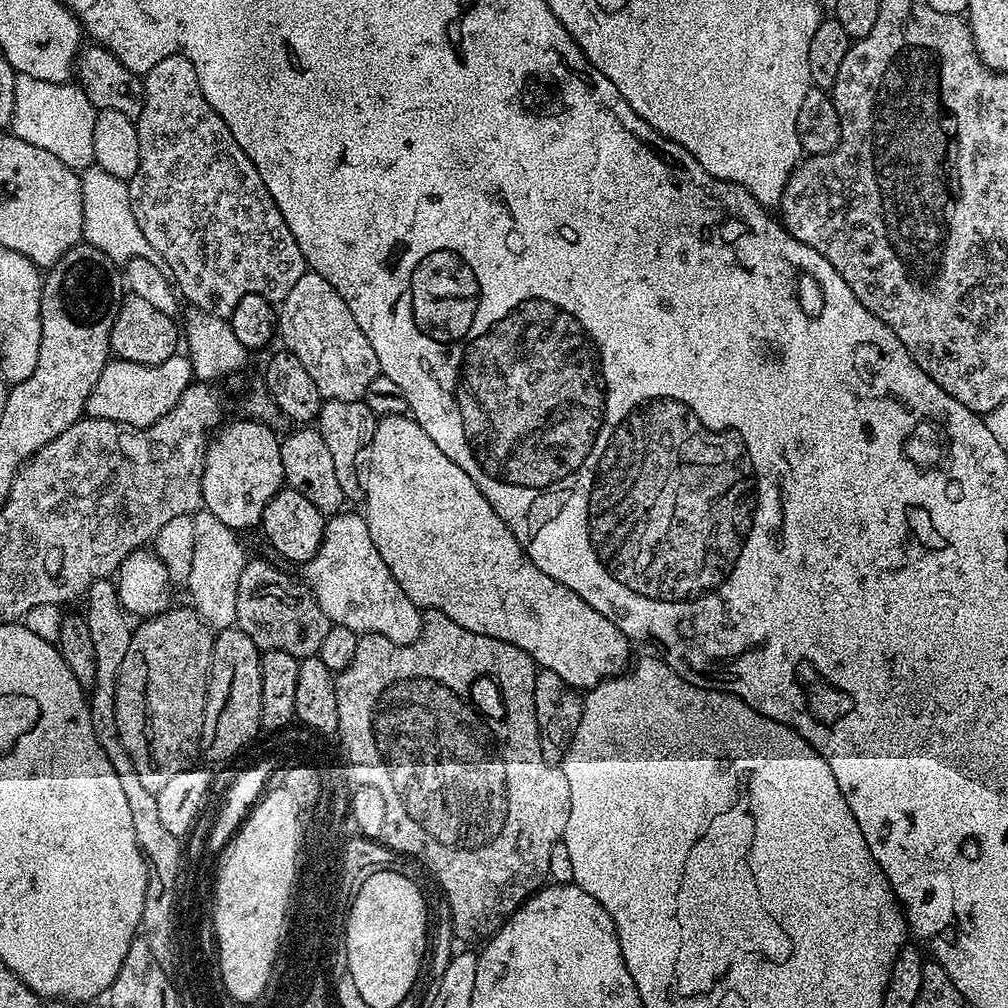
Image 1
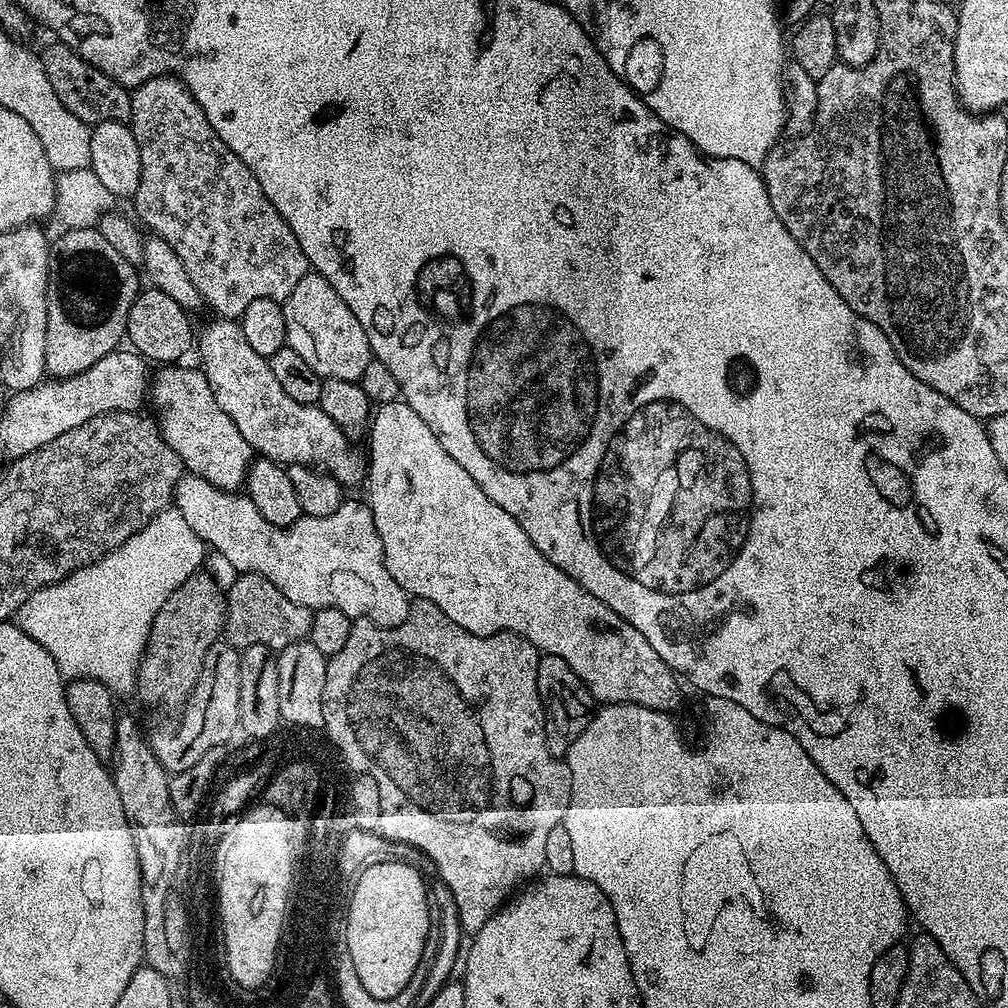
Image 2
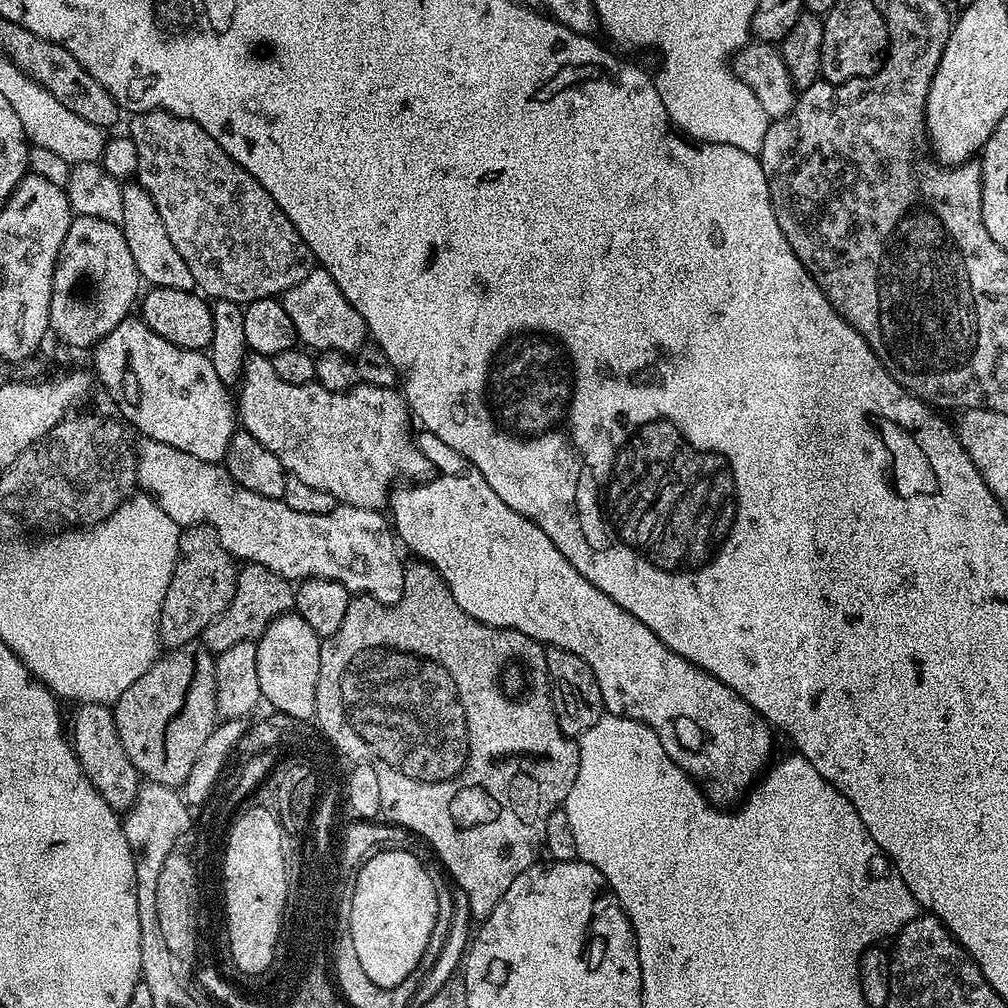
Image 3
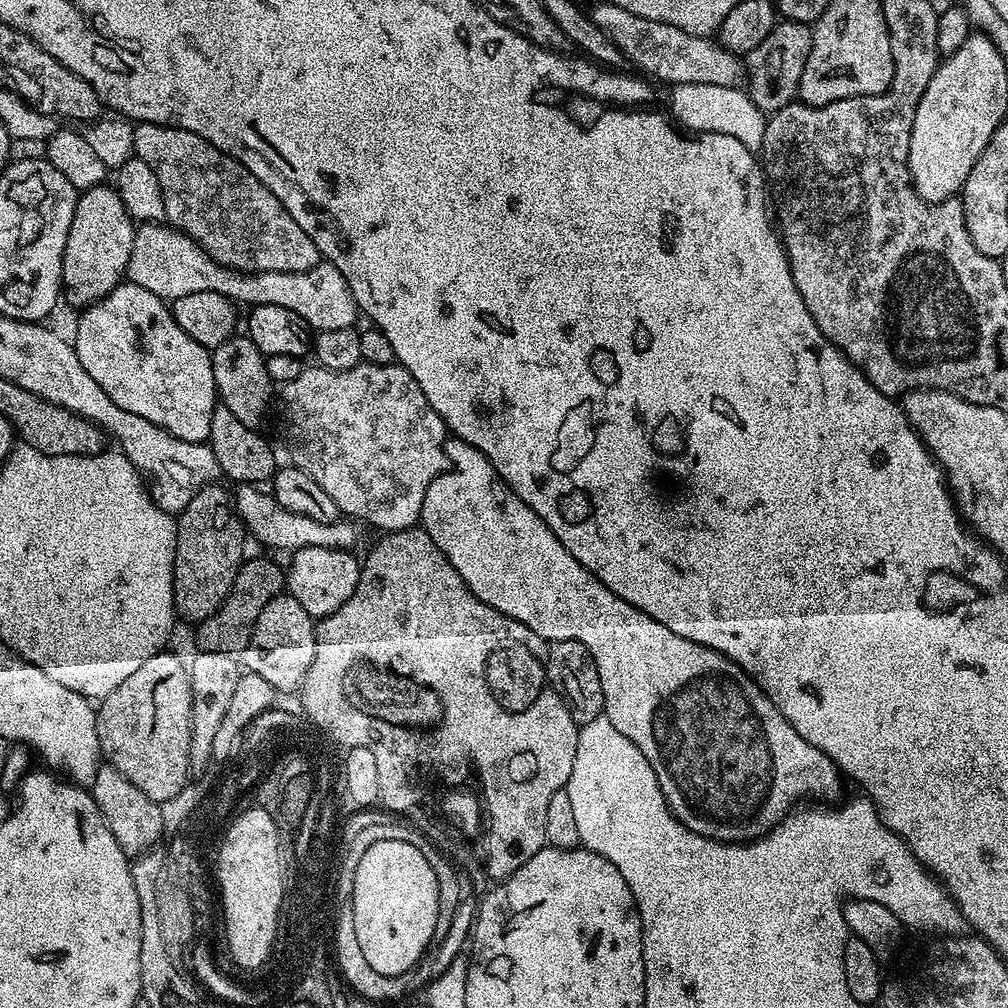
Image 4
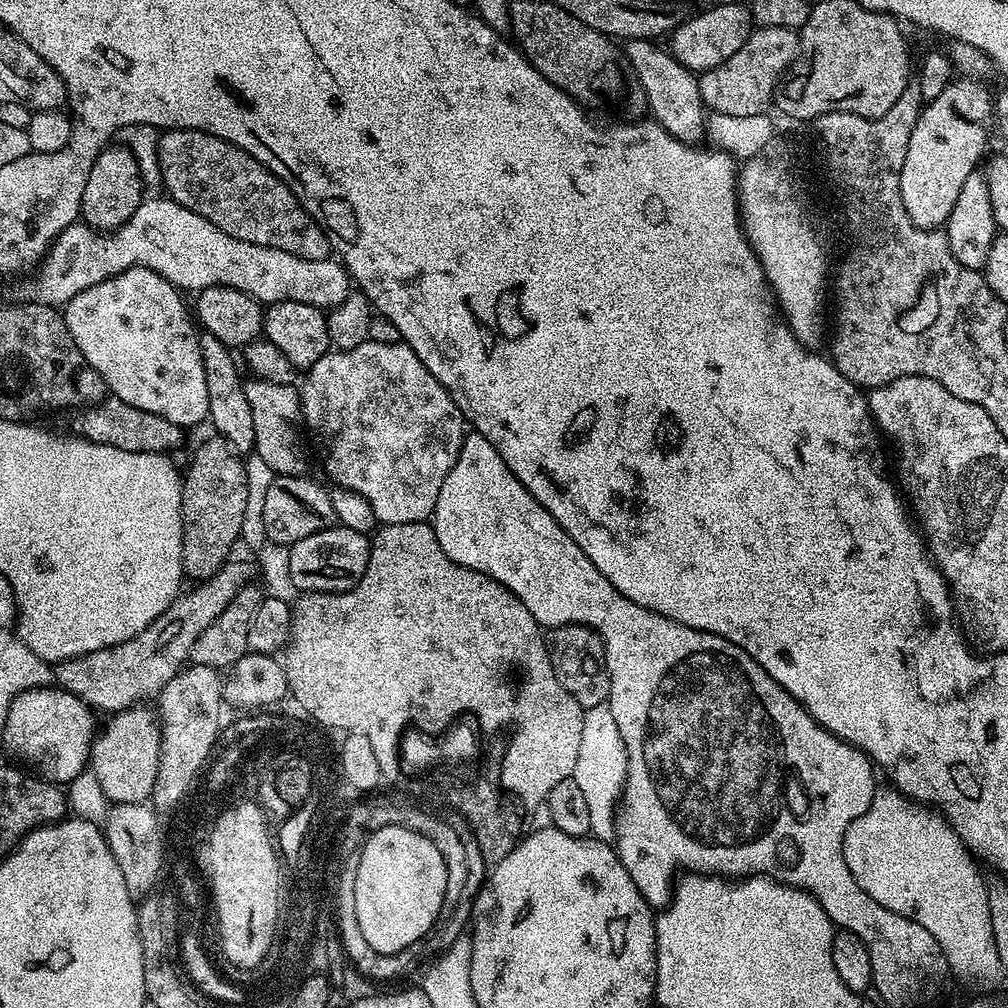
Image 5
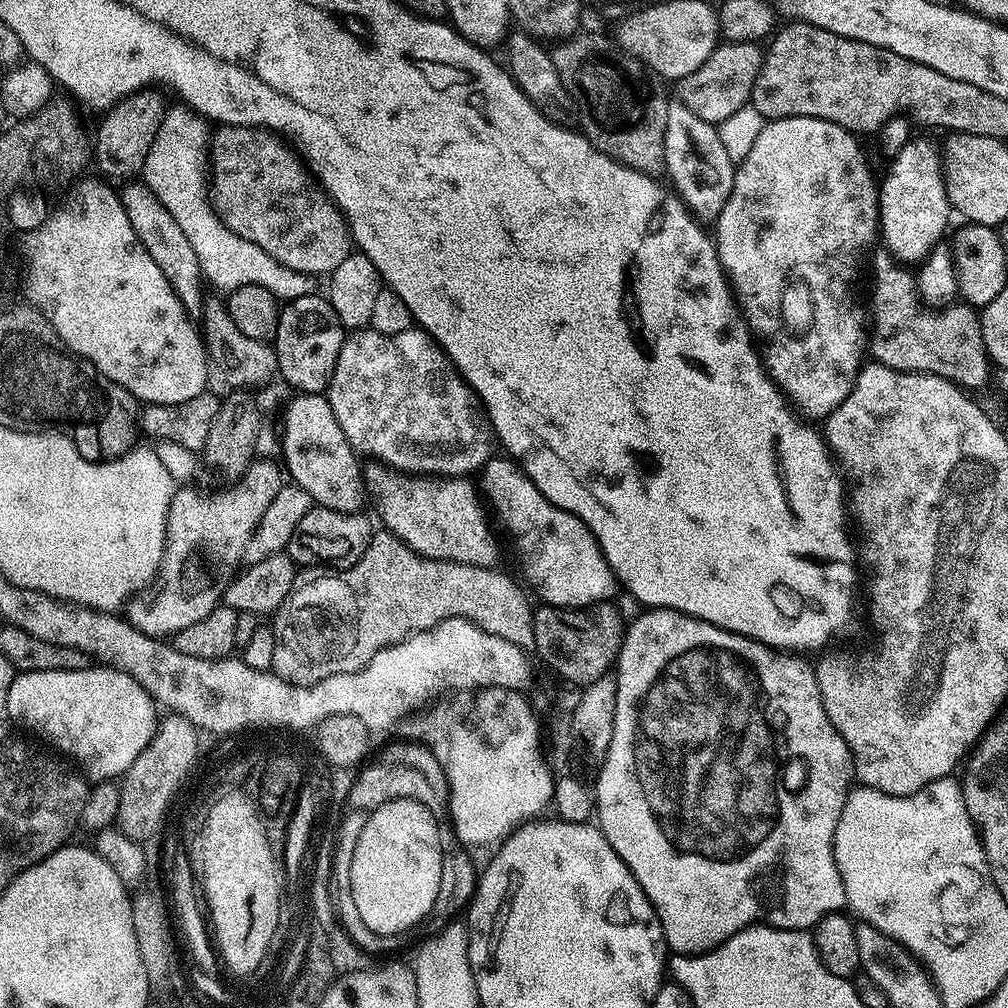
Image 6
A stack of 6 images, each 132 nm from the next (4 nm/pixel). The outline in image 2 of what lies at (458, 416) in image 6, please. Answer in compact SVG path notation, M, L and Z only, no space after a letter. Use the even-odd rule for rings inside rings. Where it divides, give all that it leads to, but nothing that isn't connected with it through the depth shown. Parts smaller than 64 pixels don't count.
M232 318L213 320L196 340L201 369L218 401L252 450L277 464L302 464L326 471L341 486L365 479L366 460L352 452L350 438L322 411L319 405L295 402L275 380L267 357L251 349L239 321Z

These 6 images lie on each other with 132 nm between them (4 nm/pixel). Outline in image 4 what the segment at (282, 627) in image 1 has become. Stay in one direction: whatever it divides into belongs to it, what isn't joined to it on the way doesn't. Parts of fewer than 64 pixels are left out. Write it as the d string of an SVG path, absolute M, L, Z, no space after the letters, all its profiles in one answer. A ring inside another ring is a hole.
M259 558L245 560L240 565L238 574L234 578L234 586L222 606L210 618L199 621L196 628L196 648L202 652L230 652L243 653L244 647L250 642L250 634L254 630L254 622L258 614L276 595L283 593L286 588L286 572L272 560Z

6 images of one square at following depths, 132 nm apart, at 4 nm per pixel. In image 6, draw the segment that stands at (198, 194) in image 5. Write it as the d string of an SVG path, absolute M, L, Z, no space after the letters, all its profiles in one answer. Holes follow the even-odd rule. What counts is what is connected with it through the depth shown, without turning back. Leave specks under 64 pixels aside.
M225 124L217 127L210 136L210 199L213 208L216 209L217 216L232 232L238 234L243 240L254 242L262 250L266 250L266 254L270 254L279 264L285 264L287 268L296 268L299 271L309 274L317 274L316 272L324 272L331 274L336 267L344 261L353 251L352 233L349 229L347 220L344 219L344 213L336 207L336 203L330 199L317 185L314 183L314 177L311 171L305 170L306 165L299 155L277 133L265 130L260 126L249 126L246 124Z

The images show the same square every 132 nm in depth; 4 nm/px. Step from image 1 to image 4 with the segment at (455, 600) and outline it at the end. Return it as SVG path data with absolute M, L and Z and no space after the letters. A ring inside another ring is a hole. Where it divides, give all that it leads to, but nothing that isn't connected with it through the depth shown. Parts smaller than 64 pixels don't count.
M455 438L445 439L444 449L448 455L450 467L438 478L434 478L434 482L430 482L426 490L426 498L422 502L419 523L426 530L426 534L434 538L438 550L446 554L450 566L454 566L454 570L462 574L462 582L466 582L468 589L479 600L494 606L494 610L522 622L522 626L530 626L530 630L534 630L534 634L538 634L545 642L577 640L582 642L582 646L586 646L586 650L594 658L598 678L602 682L603 715L608 717L618 734L626 734L626 738L630 738L630 742L634 742L634 746L638 746L638 750L646 754L646 762L650 762L658 778L658 786L670 806L672 815L678 818L678 822L682 822L682 826L694 830L694 834L702 834L711 840L718 840L721 844L743 844L769 832L797 805L804 802L799 800L804 800L807 796L812 799L809 800L812 802L835 801L832 799L839 794L840 780L842 781L840 769L832 759L822 754L822 750L818 750L818 746L810 746L810 742L802 738L802 734L798 734L798 730L794 730L790 722L786 722L778 706L774 706L774 702L766 698L766 694L752 681L751 676L746 675L731 658L724 656L718 650L707 648L698 642L690 642L690 638L682 638L682 634L674 634L674 630L662 626L662 622L654 622L650 614L642 614L642 610L618 598L618 594L614 594L614 590L607 588L590 570L586 570L586 566L582 566L582 562L578 562L578 558L574 558L574 554L570 554L566 546L562 546L554 530L550 530L550 526L546 526L546 522L542 522L542 518L538 518L538 514L534 514L534 510L530 510L530 506L526 506L526 502L522 502L522 498L518 498L518 494L514 494L514 490L508 488L507 482L496 473L496 467L486 458L486 454Z

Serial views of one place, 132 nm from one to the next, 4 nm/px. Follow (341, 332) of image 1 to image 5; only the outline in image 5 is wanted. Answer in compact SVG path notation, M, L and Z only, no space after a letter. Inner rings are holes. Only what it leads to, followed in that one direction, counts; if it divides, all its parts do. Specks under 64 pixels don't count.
M159 195L153 200L151 198L141 200L138 210L134 210L134 214L130 214L127 222L111 234L97 232L95 228L89 228L83 222L74 222L66 226L35 269L36 277L25 286L24 292L28 295L25 297L34 304L63 306L78 294L82 294L82 290L103 280L114 278L131 268L154 270L154 274L162 274L162 278L166 278L174 287L181 290L189 288L192 294L199 294L204 288L214 286L242 290L242 294L250 294L264 306L278 302L306 302L306 306L331 310L349 296L348 269L339 259L307 260L298 258L298 254L290 254L286 250L274 250L270 246L258 246L254 242L242 242L238 238L230 238L230 234L218 230L214 222L202 218L202 214L194 214L194 210L186 210L186 206L174 202L167 195Z

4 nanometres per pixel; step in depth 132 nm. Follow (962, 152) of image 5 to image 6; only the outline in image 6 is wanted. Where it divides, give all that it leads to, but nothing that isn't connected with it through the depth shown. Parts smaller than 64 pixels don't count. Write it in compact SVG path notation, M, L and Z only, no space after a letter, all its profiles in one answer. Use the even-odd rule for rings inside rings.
M912 138L908 144L902 146L895 155L891 157L892 165L888 173L878 184L878 232L886 240L885 247L891 255L901 262L912 262L908 260L923 261L924 257L941 243L944 231L948 228L948 186L944 182L942 171L942 152L932 140L917 140Z

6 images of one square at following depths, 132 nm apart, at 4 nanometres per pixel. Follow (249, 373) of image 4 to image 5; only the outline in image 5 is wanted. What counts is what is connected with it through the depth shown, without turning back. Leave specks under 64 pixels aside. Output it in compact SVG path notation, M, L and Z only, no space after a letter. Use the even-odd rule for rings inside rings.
M252 376L244 383L244 393L253 415L255 455L262 458L275 475L303 475L307 471L306 458L298 442L298 432L294 426L294 423L299 423L302 418L299 389L295 385L266 382Z

